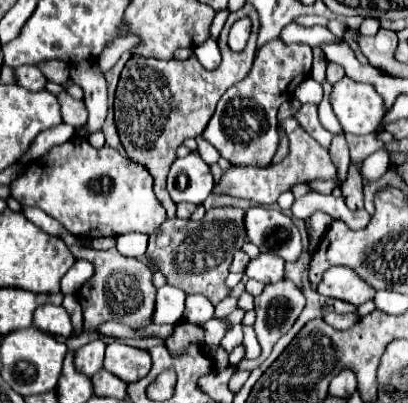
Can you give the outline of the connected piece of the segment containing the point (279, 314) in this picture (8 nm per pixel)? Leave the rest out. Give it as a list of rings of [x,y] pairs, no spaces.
[[[284,279],[284,281],[280,281],[280,283],[270,283],[270,285],[266,285],[264,291],[262,291],[262,295],[258,295],[256,301],[254,301],[254,311],[256,311],[254,331],[256,331],[258,343],[260,343],[260,347],[262,347],[262,355],[260,355],[260,359],[256,359],[256,361],[240,361],[240,363],[238,363],[238,369],[248,369],[248,371],[252,371],[254,367],[258,367],[258,365],[270,355],[270,351],[272,351],[272,347],[276,345],[276,341],[294,325],[294,321],[296,321],[298,315],[302,313],[304,305],[306,305],[304,293],[302,293],[290,279]]]

